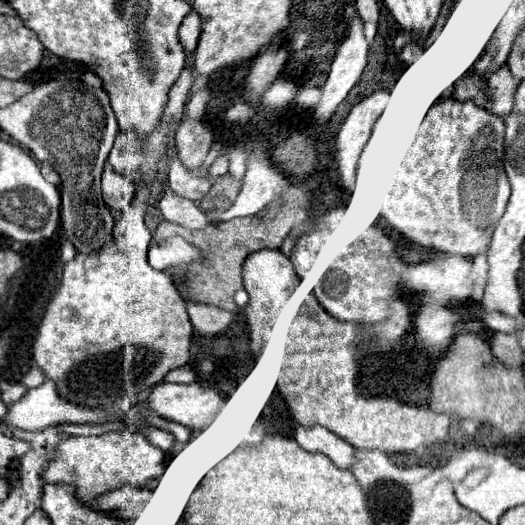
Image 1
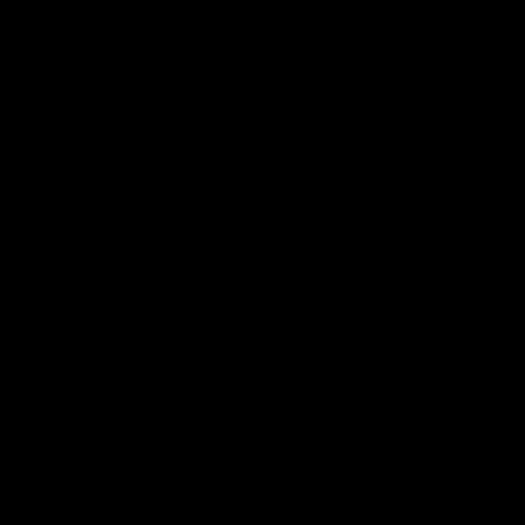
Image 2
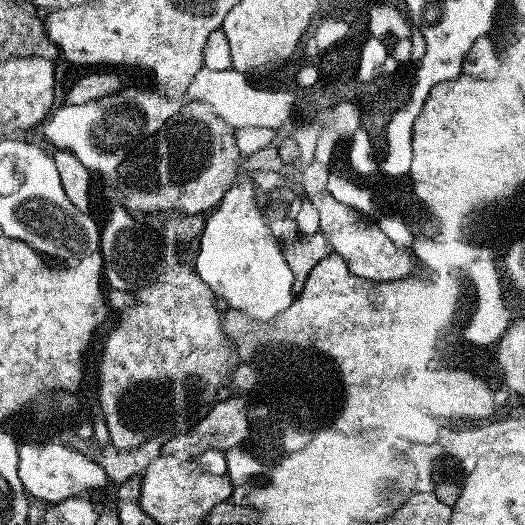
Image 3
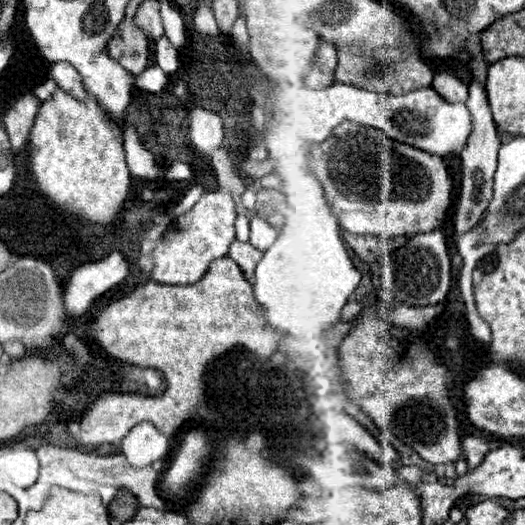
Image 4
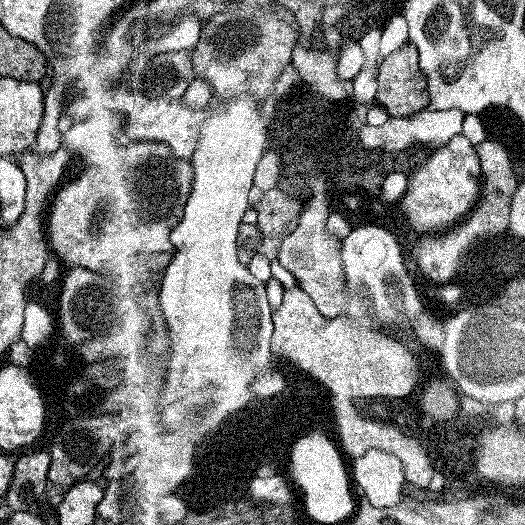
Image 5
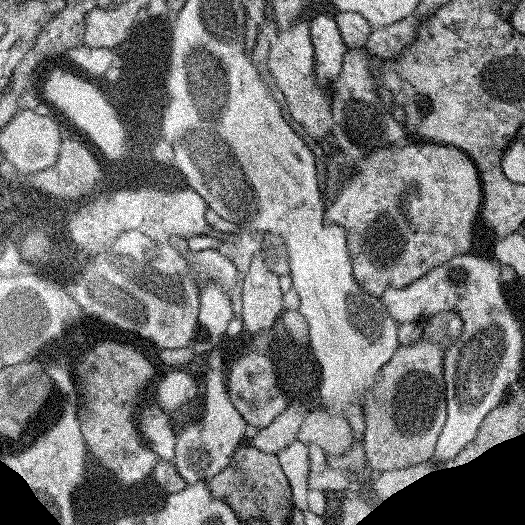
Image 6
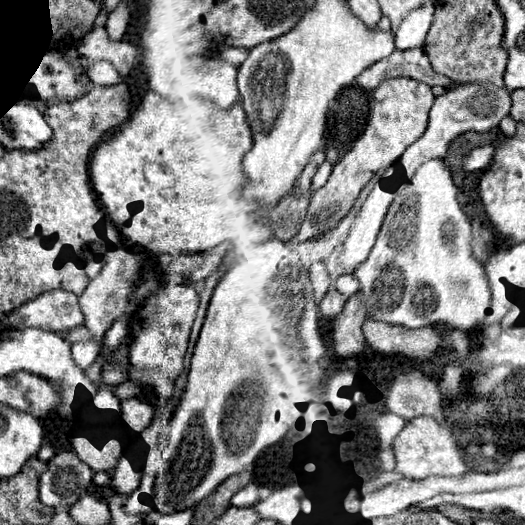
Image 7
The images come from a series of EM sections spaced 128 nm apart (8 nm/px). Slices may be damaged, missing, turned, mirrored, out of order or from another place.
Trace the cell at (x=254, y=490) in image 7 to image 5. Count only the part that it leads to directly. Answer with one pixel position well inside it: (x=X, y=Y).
(x=172, y=509)

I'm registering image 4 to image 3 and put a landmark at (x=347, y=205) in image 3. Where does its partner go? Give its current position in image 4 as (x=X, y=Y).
(x=205, y=205)

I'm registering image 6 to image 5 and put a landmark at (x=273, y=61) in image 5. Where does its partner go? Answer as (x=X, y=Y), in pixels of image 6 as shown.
(x=376, y=410)

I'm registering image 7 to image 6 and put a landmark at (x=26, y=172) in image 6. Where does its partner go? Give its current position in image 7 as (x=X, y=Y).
(x=445, y=423)

